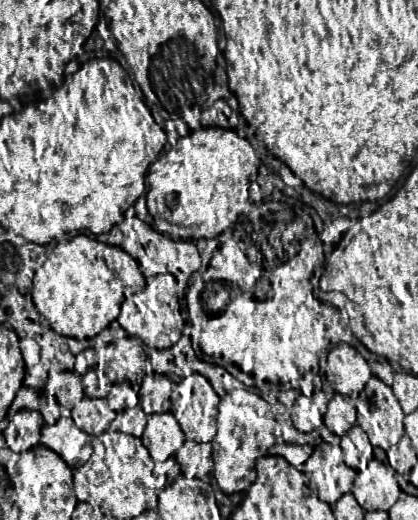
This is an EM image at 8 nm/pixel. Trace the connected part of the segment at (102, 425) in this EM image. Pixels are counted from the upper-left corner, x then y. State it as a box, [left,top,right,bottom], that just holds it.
[71,398,115,436]

